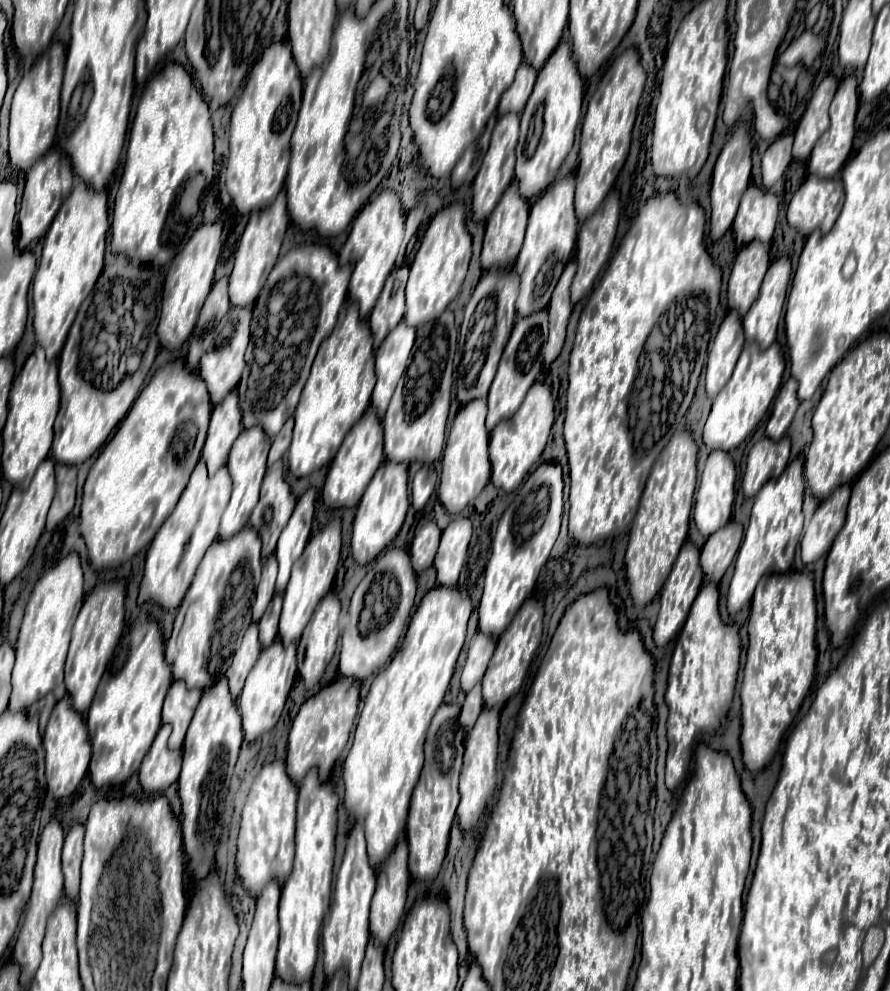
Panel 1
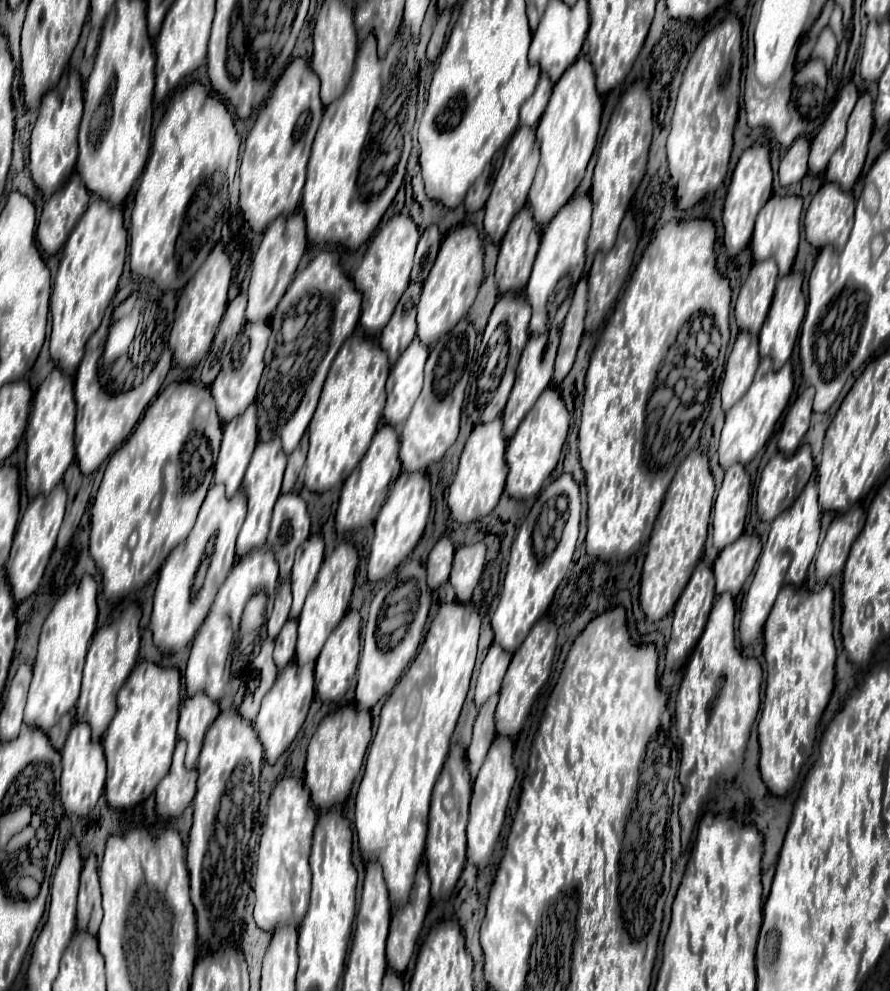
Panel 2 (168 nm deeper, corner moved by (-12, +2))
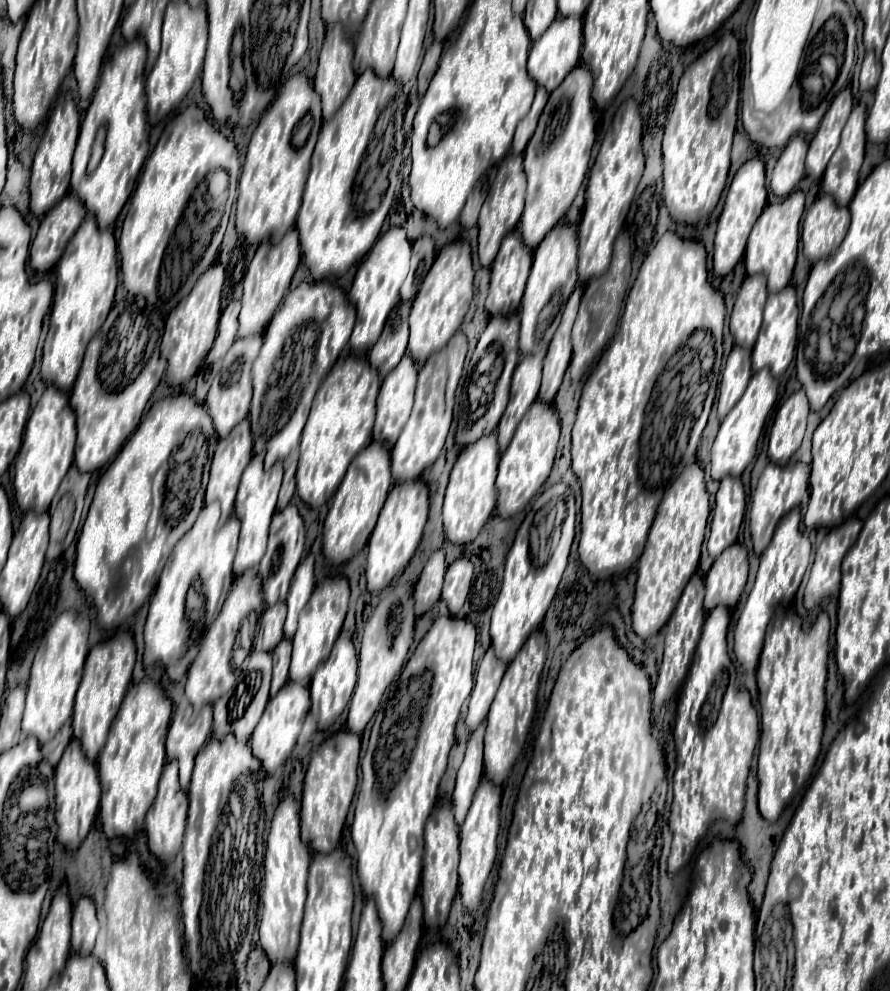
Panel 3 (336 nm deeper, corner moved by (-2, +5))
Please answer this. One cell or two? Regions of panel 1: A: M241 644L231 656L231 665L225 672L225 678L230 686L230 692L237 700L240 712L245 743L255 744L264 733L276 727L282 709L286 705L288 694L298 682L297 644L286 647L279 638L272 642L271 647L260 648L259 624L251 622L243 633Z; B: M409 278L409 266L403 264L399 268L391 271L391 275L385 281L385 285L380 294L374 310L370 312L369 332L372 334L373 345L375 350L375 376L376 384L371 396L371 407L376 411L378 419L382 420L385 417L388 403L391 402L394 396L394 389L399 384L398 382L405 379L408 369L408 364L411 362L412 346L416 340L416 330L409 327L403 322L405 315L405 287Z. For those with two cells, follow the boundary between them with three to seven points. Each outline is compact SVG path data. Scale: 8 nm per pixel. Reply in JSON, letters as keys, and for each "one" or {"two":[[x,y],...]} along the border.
{"A":{"two":[[261,649],[247,674],[236,699]]},"B":{"two":[[402,322],[386,336],[376,350]]}}

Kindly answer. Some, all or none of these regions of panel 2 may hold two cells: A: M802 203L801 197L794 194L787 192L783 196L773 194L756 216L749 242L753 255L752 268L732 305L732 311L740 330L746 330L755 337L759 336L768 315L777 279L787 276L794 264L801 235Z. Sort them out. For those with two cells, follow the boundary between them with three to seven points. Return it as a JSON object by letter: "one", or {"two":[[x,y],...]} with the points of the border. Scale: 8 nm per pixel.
{"A":{"two":[[753,262],[771,259],[776,264],[779,276]]}}

